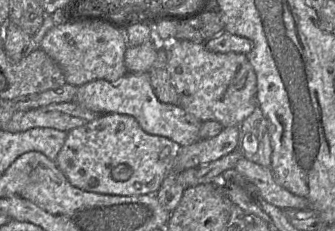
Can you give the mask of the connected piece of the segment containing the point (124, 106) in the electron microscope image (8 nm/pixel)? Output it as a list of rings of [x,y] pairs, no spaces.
[[[127,73],[120,80],[94,80],[77,87],[74,101],[98,114],[117,113],[136,119],[148,134],[166,137],[184,147],[197,142],[202,122],[187,113],[180,105],[162,103],[153,92],[149,73]]]

